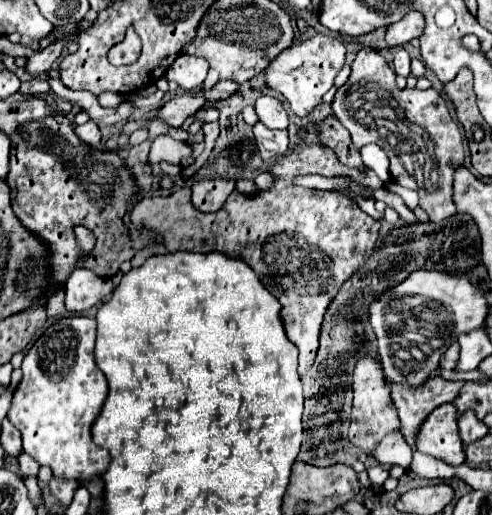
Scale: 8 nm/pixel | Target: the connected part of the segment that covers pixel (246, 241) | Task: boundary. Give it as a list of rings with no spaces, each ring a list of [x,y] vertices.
[[[320,143],[294,145],[272,165],[270,173],[276,179],[270,189],[254,195],[234,191],[226,199],[224,207],[216,213],[202,213],[192,205],[190,185],[176,189],[168,197],[144,197],[130,213],[130,221],[134,225],[142,223],[152,227],[164,237],[164,243],[138,251],[138,255],[132,259],[132,267],[140,267],[150,255],[176,251],[218,251],[228,257],[240,257],[250,269],[254,269],[264,287],[280,301],[280,319],[284,323],[286,337],[298,347],[298,371],[300,375],[306,375],[316,359],[324,313],[338,289],[366,263],[374,251],[380,223],[366,215],[354,199],[306,189],[294,185],[292,179],[300,175],[351,175],[354,181],[372,190],[382,187],[384,183],[368,167],[362,173],[354,167],[342,165],[336,153]]]

